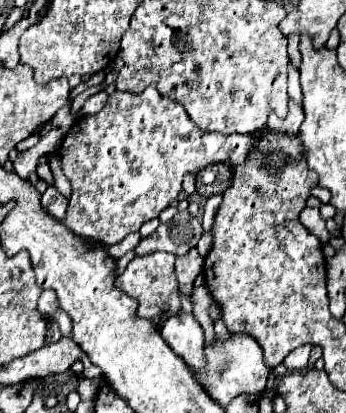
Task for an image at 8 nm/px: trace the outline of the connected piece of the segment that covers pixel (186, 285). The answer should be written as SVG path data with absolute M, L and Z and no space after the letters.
M192 248L188 254L176 258L176 272L178 272L178 284L180 292L190 298L194 290L194 280L202 272L202 262L204 258L198 254L196 248Z

